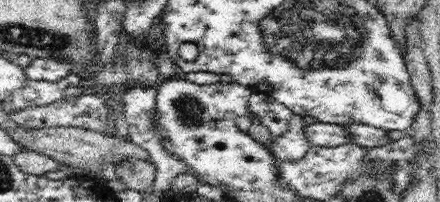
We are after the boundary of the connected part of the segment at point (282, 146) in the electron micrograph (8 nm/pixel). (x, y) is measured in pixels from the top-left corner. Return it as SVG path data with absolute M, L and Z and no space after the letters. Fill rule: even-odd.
M293 115L289 122L289 130L276 136L267 146L275 160L282 161L301 160L311 148L304 137L302 117Z

